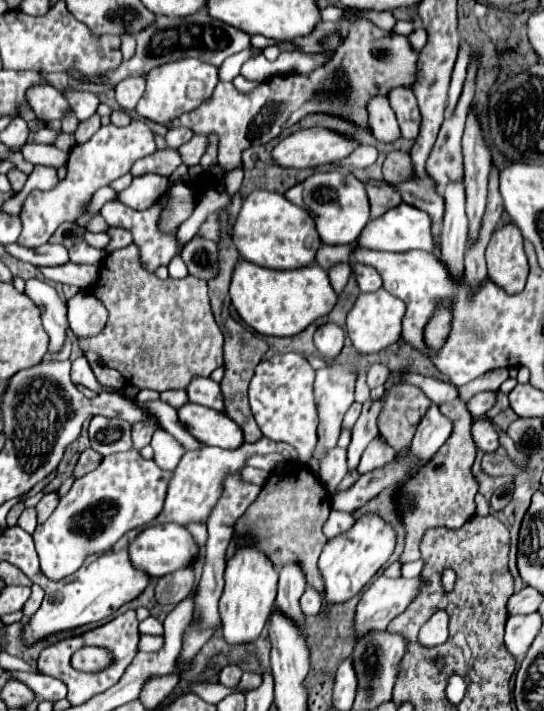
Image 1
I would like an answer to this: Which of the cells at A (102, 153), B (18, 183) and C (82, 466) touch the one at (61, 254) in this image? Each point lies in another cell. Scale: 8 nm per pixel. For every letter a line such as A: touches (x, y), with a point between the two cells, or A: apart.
A: touches (31, 247)
B: apart
C: apart

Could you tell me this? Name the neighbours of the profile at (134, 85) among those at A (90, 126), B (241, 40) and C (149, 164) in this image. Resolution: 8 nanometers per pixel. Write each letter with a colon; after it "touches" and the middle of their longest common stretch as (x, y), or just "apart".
A: apart
B: touches (129, 77)
C: apart

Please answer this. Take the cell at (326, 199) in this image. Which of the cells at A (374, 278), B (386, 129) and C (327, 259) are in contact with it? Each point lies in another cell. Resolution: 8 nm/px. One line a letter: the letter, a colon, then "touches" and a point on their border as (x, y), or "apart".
A: apart
B: apart
C: touches (340, 244)

